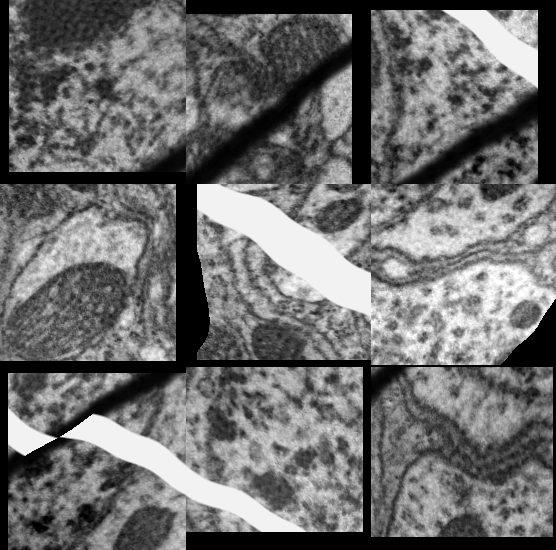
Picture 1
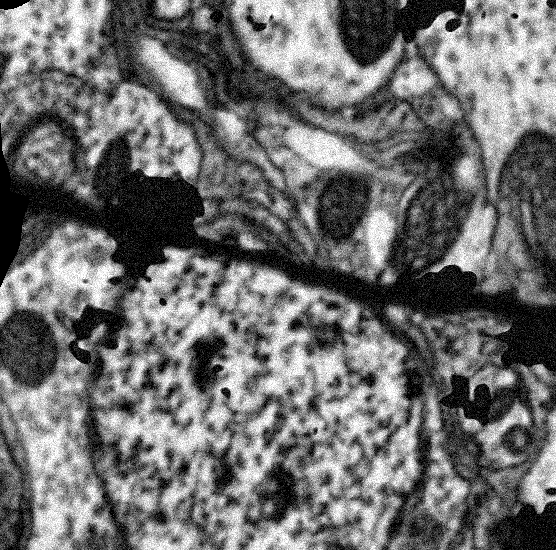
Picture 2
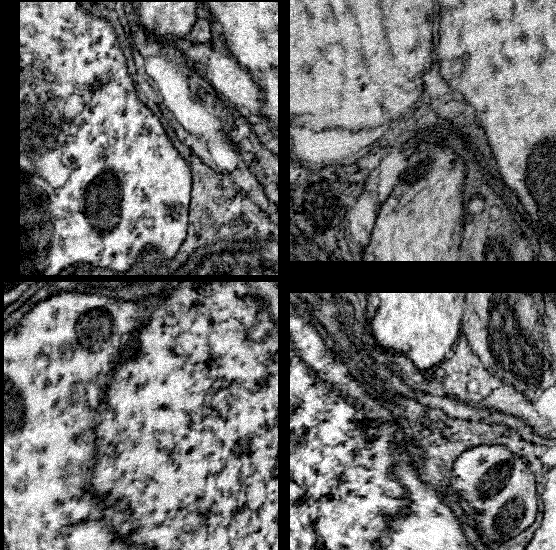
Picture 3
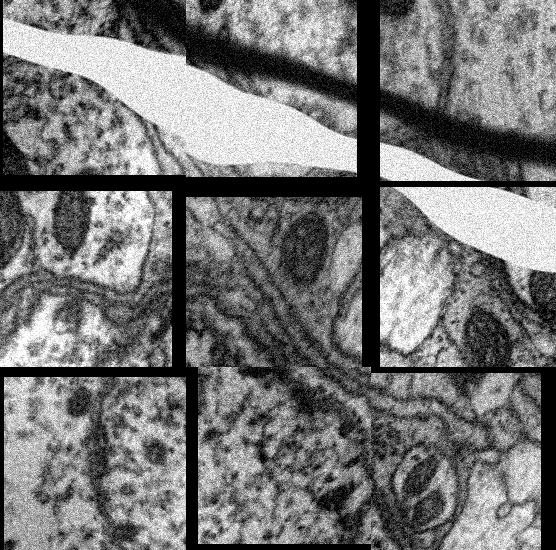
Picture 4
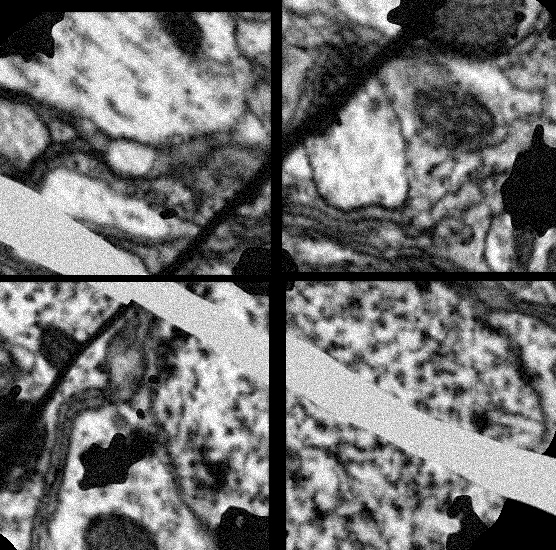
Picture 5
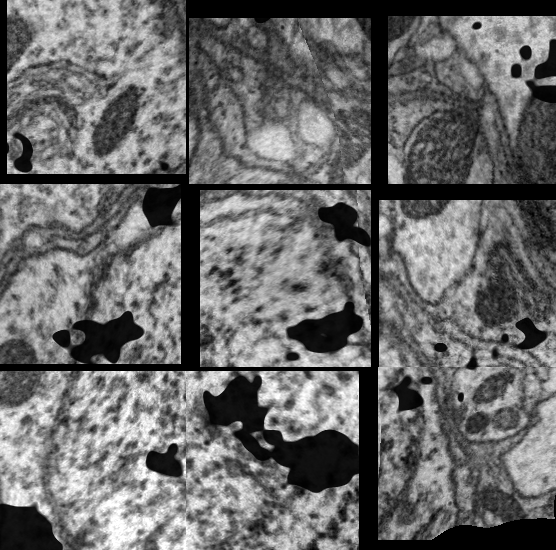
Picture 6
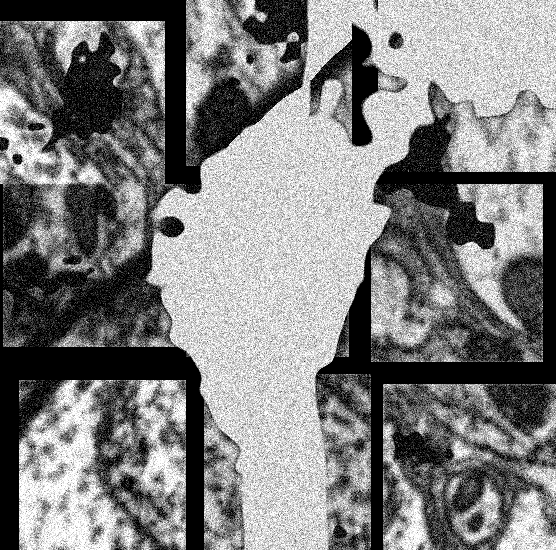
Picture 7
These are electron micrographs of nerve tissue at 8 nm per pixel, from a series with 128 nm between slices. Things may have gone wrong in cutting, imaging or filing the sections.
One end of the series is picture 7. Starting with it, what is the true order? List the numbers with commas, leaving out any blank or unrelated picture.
7, 4, 3, 5, 2, 6, 1

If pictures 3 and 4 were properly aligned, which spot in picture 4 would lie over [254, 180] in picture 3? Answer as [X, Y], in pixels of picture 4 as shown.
[229, 204]

